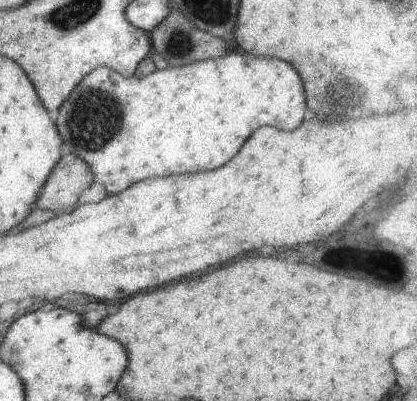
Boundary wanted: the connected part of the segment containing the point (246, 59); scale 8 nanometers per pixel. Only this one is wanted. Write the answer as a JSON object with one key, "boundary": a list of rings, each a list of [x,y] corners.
{"boundary":[[[233,45],[226,53],[218,58],[154,69],[141,79],[123,77],[105,66],[95,68],[83,76],[57,109],[55,123],[64,149],[89,166],[93,182],[100,183],[108,194],[116,194],[145,178],[215,169],[229,161],[259,125],[291,131],[303,121],[303,85],[289,63],[253,57]]]}

